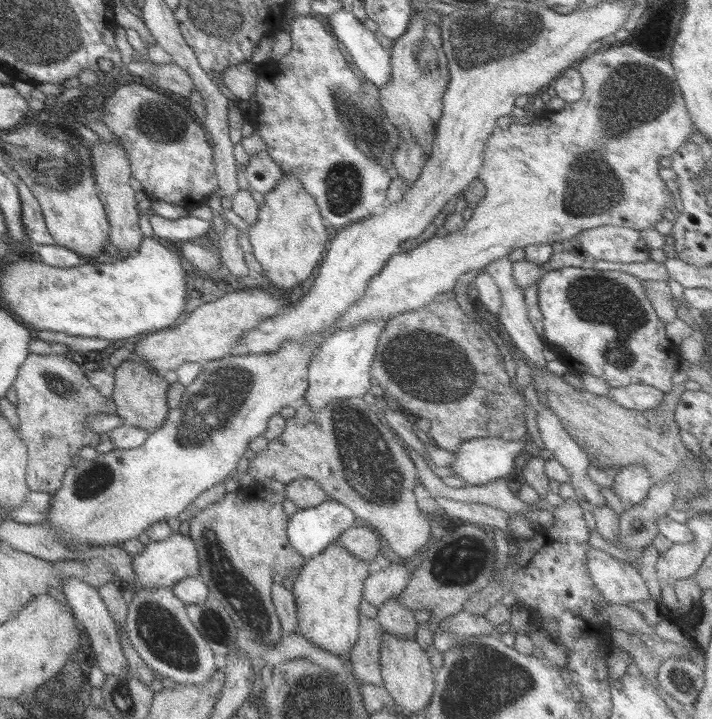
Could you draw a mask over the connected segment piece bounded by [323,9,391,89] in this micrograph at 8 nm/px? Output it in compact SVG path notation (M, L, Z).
M340 9L323 20L335 41L341 42L343 50L349 54L351 62L357 67L357 71L361 72L363 79L371 82L376 89L385 86L391 74L390 52L374 38L374 32L370 32L363 26L360 14L354 9Z

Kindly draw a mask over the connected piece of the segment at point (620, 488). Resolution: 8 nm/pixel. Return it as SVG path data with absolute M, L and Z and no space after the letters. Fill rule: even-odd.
M623 466L614 475L609 489L613 492L623 507L636 506L647 497L652 480L644 466Z

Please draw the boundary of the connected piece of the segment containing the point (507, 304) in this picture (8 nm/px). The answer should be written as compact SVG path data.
M505 256L491 261L484 266L484 271L493 279L500 292L500 308L498 312L498 320L500 332L507 338L507 341L514 346L521 354L536 368L546 368L546 361L541 353L546 343L542 342L535 330L527 319L527 308L525 308L525 300L523 290L519 288L511 278L512 260Z

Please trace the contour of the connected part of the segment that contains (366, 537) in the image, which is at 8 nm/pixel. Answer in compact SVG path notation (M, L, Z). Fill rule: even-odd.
M356 523L347 528L320 554L306 560L291 586L296 606L295 633L333 656L344 657L356 643L358 610L362 597L363 580L368 576L368 562L380 554L380 539L365 526Z

